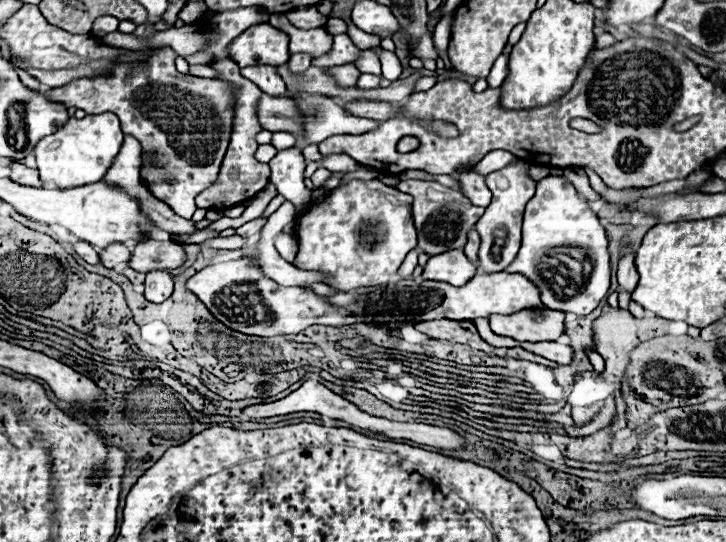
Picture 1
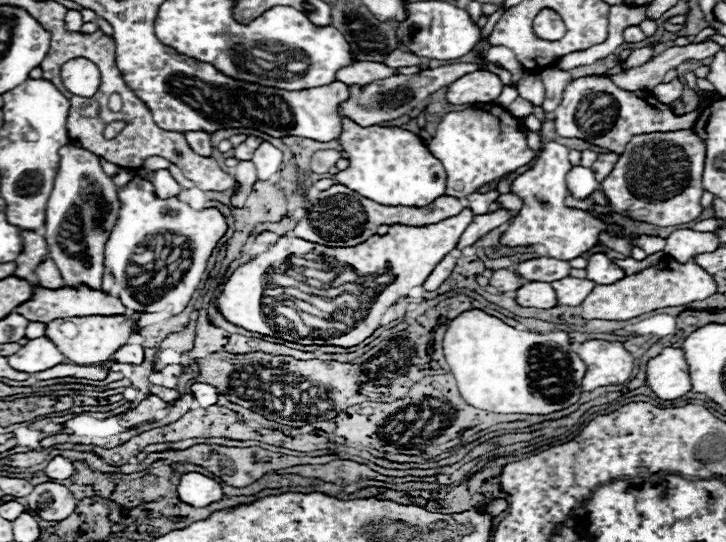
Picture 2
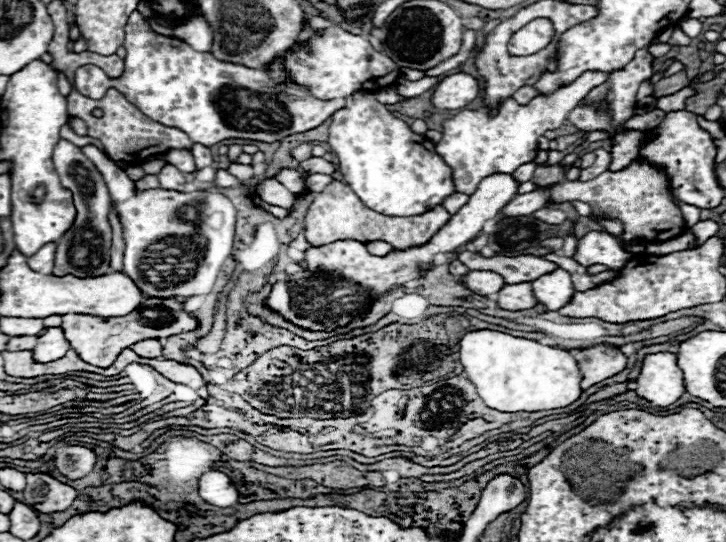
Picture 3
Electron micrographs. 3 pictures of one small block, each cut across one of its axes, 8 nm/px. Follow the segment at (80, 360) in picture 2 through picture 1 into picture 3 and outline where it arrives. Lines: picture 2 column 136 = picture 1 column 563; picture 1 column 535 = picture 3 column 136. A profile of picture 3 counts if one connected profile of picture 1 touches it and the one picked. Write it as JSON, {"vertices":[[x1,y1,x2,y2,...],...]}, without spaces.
{"vertices":[[148,298,144,300,144,304,140,304,140,308,136,308,136,312,118,316,116,320,100,320,100,316,64,316,62,328,70,346,84,362,108,368,116,360,116,356,134,342,192,332,198,328,198,320,184,310,182,298]]}

